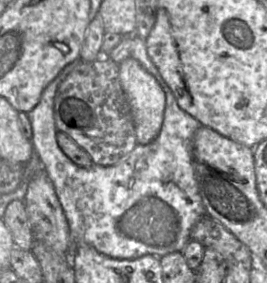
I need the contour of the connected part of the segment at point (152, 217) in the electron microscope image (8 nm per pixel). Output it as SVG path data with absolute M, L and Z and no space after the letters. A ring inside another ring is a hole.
M136 34L131 35L130 38L131 38L130 57L136 59L152 76L155 77L155 79L161 85L166 96L164 119L159 135L151 143L147 145L137 144L135 148L126 157L124 157L121 161L119 161L117 164L112 166L100 166L93 164L90 167L84 168L84 167L79 167L78 165L73 163L65 155L65 153L61 150L61 148L57 143L56 135L58 130L56 128L55 120L54 120L54 99L59 85L67 77L67 75L76 67L78 61L81 61L80 59L64 67L64 69L57 75L57 77L54 80L52 80L50 84L44 89L38 104L33 108L33 110L27 113L32 126L31 143L33 144L35 154L42 163L43 170L47 173L49 179L51 180L55 188L55 192L65 213L74 245L89 245L94 247L98 252L116 259L135 259L148 254L161 258L164 255L167 255L172 252L176 252L176 251L183 252L184 247L191 239L190 233L193 226L197 223L198 220L200 220L204 215L206 215L205 207L203 205L202 198L200 196L197 182L195 179L193 162L192 162L193 137L195 132L201 126L201 123L198 120L196 120L194 117L192 117L190 114L180 109L180 107L176 102L174 94L167 86L167 84L164 82L156 66L150 60L147 54L145 41L140 37L138 37Z

